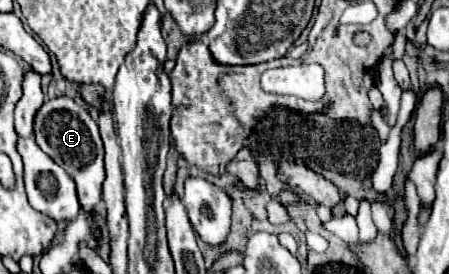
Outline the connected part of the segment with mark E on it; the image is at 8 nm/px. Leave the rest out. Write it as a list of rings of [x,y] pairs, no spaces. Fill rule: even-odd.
[[[68,95],[46,99],[34,119],[34,139],[36,145],[74,179],[80,205],[86,211],[96,209],[104,181],[104,147],[98,123],[90,117],[90,113]]]

